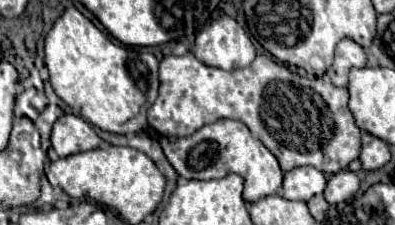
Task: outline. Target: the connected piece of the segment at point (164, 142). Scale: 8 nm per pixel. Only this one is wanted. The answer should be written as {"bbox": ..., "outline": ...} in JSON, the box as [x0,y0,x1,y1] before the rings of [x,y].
{"bbox":[160,118,282,202],"outline":[[[222,118],[214,124],[202,126],[190,136],[178,138],[176,142],[170,142],[168,138],[160,138],[160,146],[172,168],[182,178],[212,180],[212,178],[222,178],[230,172],[240,174],[244,178],[242,197],[246,202],[256,202],[264,196],[272,196],[282,186],[282,170],[276,156],[258,138],[254,138],[250,128],[240,120]]]}

